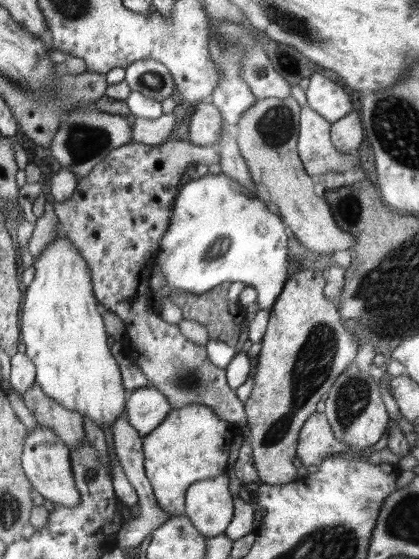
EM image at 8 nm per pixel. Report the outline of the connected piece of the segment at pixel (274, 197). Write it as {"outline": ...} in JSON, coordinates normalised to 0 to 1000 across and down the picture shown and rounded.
{"outline":[[[695,170],[678,177],[613,177],[566,218],[566,258],[599,317],[640,343],[642,361],[659,367],[654,379],[678,394],[690,419],[759,458],[792,458],[797,451],[840,444],[850,424],[811,410],[778,354],[752,347],[745,317],[728,306],[711,275],[716,199],[716,188]]]}

